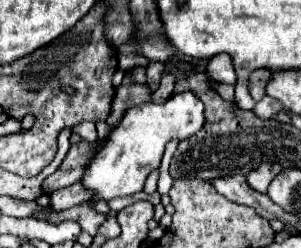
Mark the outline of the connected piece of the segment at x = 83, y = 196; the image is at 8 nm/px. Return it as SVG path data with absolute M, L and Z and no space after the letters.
M80 182L68 186L68 188L62 188L62 190L56 190L50 194L50 208L52 210L66 210L66 208L72 208L84 200L92 200L92 196L88 196L88 192L84 192L84 186L80 186Z

